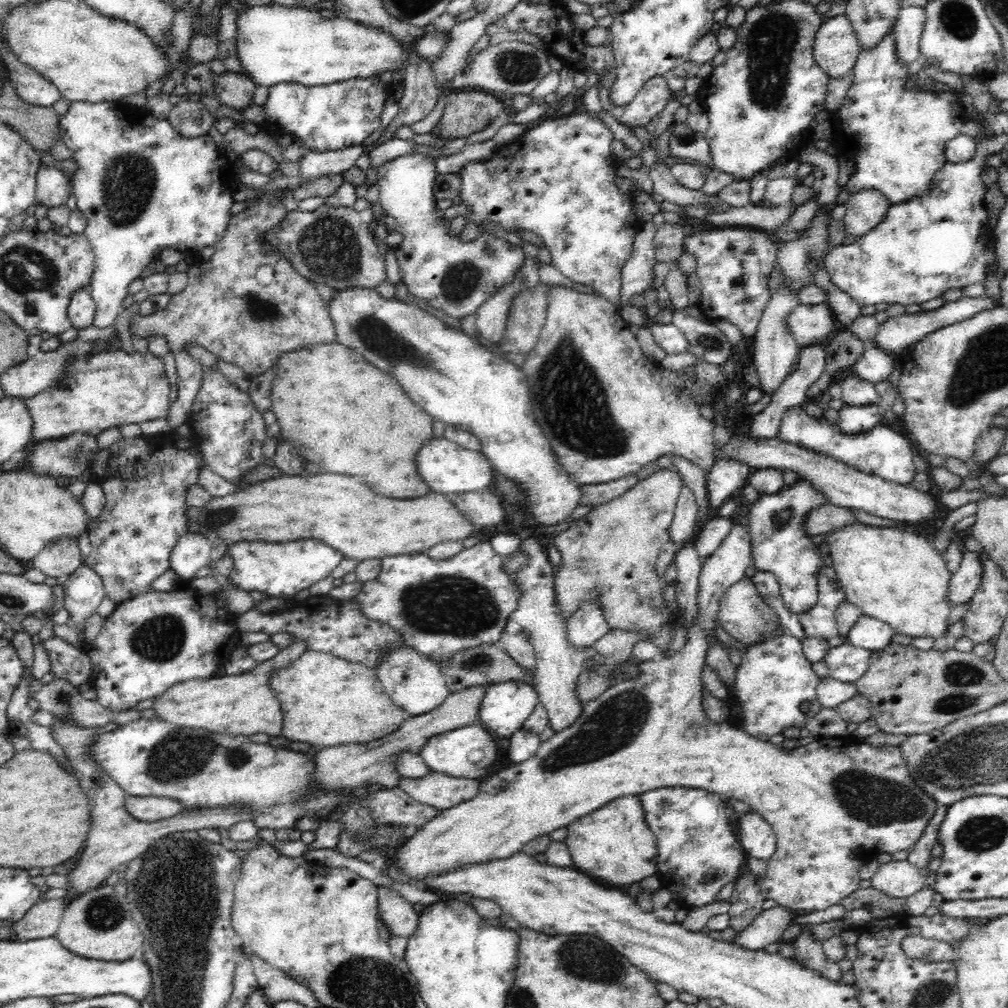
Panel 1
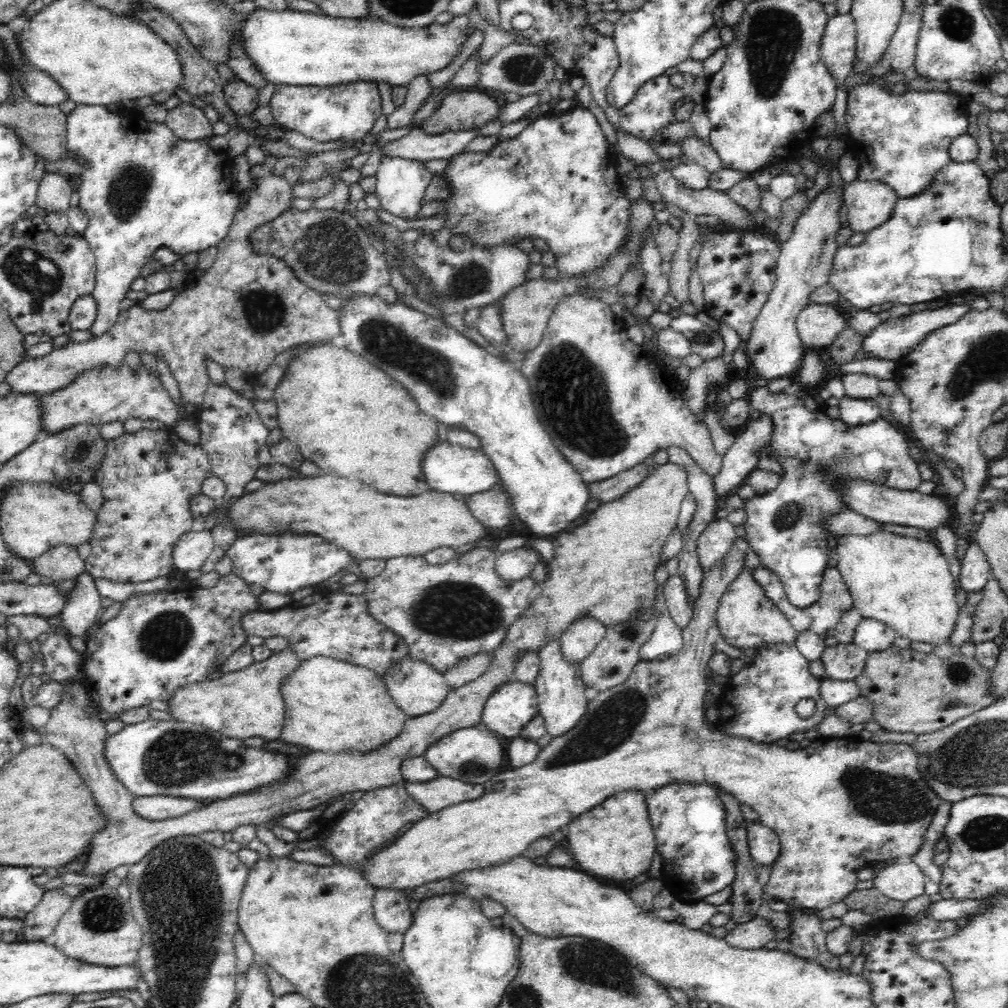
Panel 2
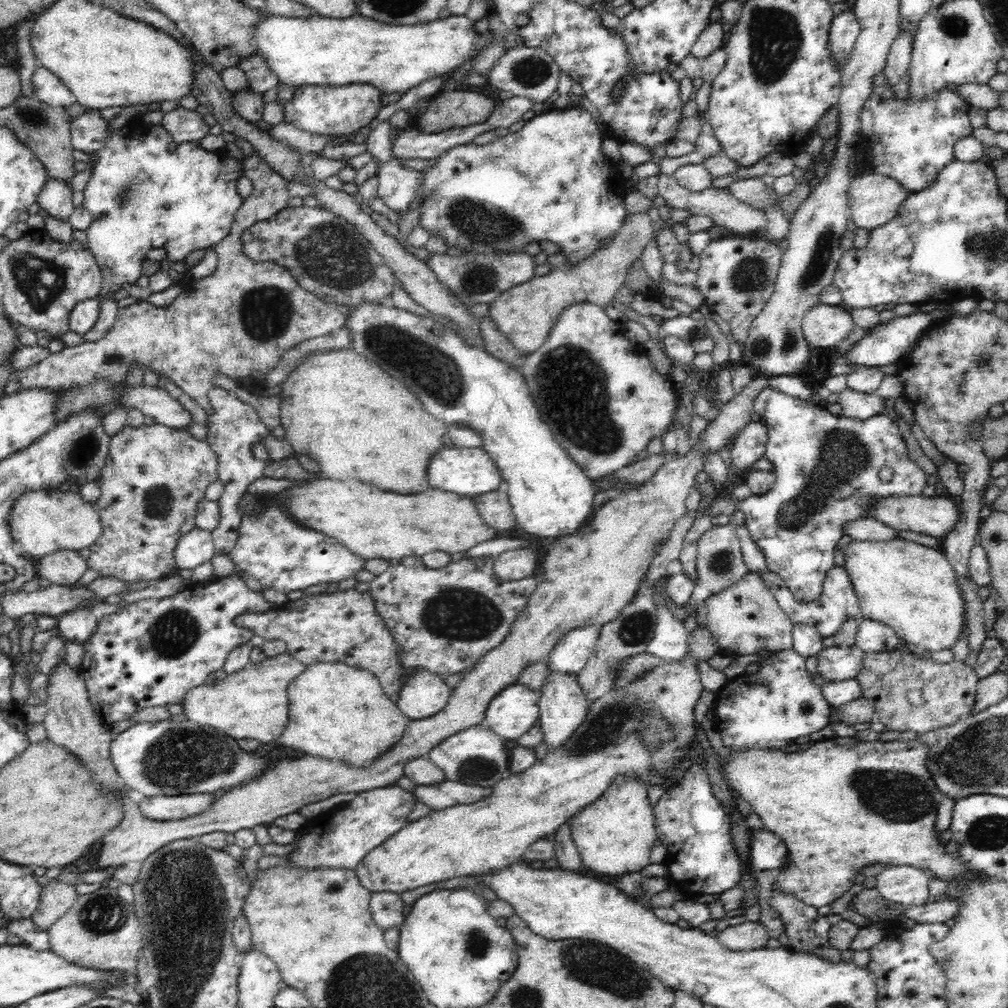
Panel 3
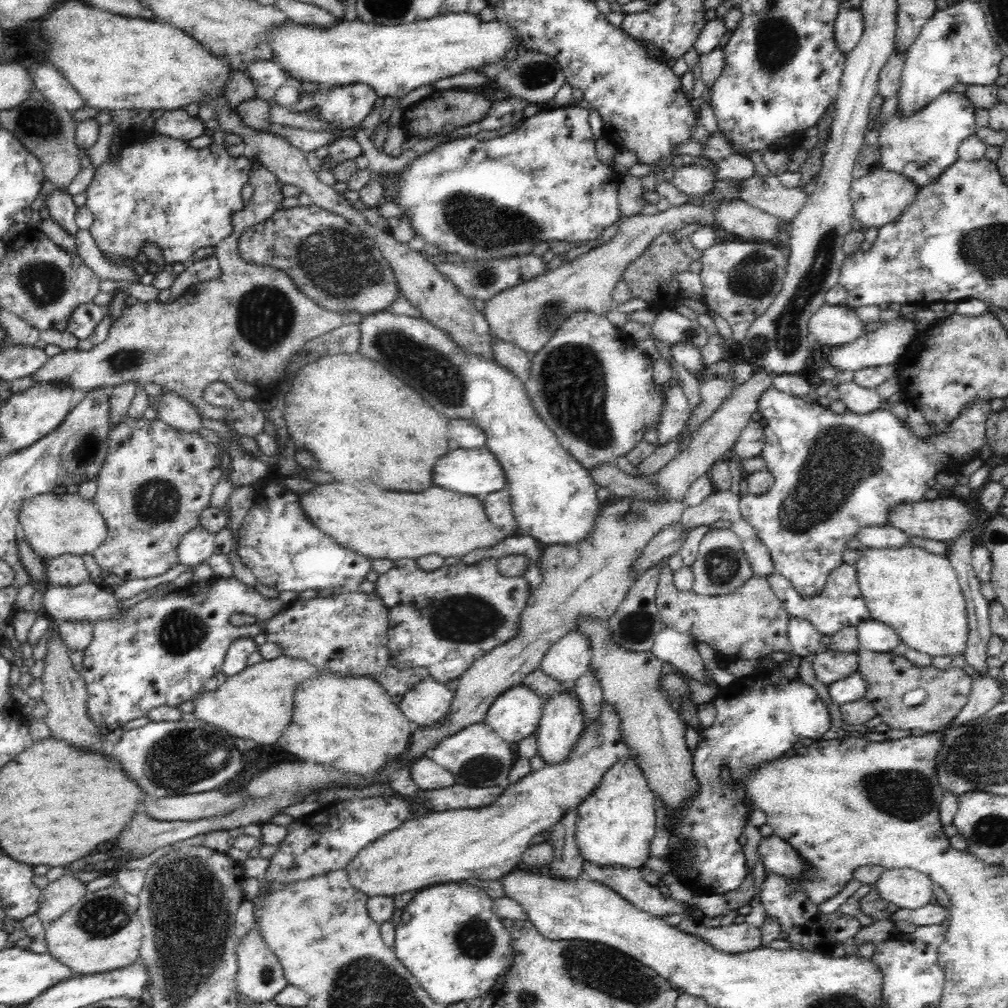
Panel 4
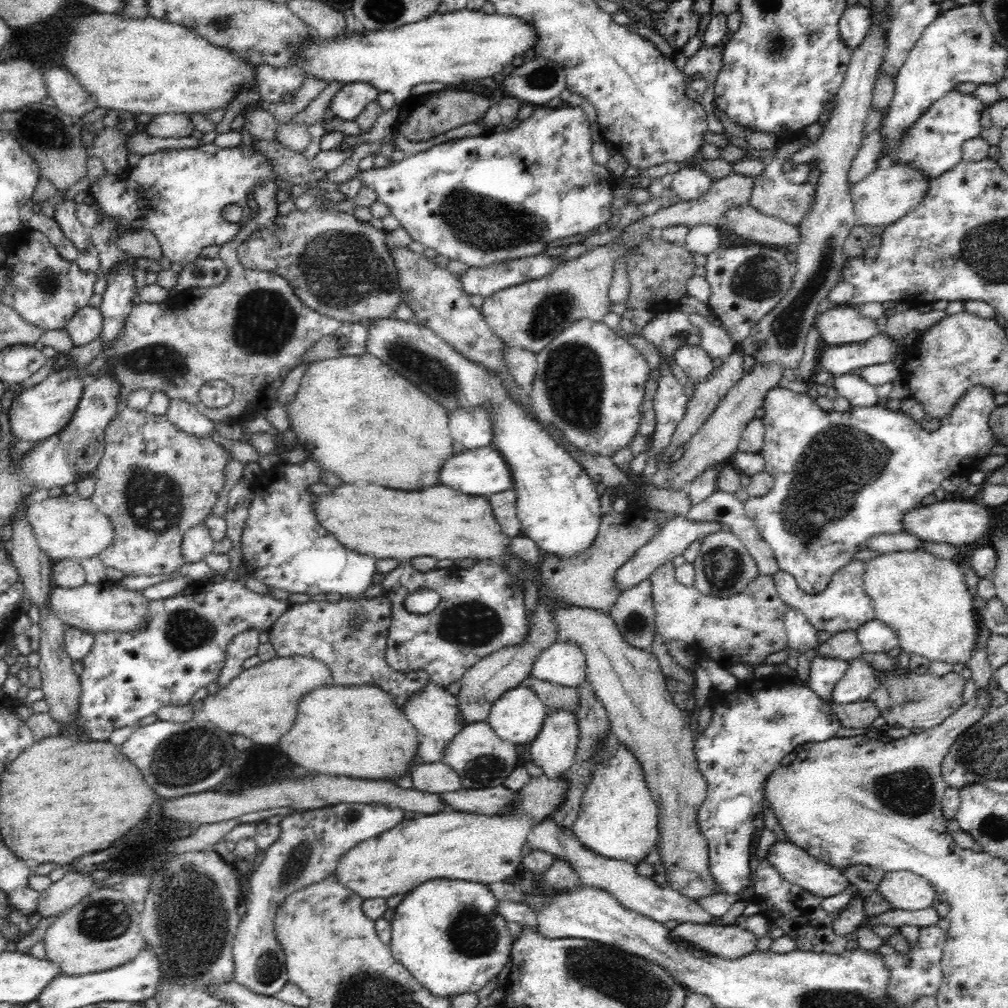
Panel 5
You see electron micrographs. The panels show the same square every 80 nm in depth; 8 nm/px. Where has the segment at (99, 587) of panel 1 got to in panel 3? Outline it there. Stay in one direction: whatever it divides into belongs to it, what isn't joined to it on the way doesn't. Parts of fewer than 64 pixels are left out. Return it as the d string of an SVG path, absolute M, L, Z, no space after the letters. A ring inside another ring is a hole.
M87 605L56 618L58 621L54 627L56 633L66 642L86 643L95 631L97 621L100 619L100 616L94 613L94 606L96 605L92 607Z

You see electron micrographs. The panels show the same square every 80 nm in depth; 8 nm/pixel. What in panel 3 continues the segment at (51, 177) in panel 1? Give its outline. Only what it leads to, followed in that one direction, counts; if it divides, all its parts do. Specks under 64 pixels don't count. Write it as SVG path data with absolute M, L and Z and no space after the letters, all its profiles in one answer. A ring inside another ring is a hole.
M48 179L46 185L42 188L42 192L38 194L37 203L52 218L69 222L75 209L72 205L72 192L70 184Z

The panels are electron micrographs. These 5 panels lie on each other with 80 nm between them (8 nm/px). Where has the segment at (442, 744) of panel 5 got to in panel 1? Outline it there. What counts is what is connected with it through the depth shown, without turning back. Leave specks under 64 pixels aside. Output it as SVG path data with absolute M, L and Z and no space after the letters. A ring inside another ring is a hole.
M406 644L394 651L387 649L374 669L384 691L390 695L396 706L402 708L410 716L431 712L440 706L451 693L445 674L439 665L432 662L432 659L422 657L420 653L410 649Z

